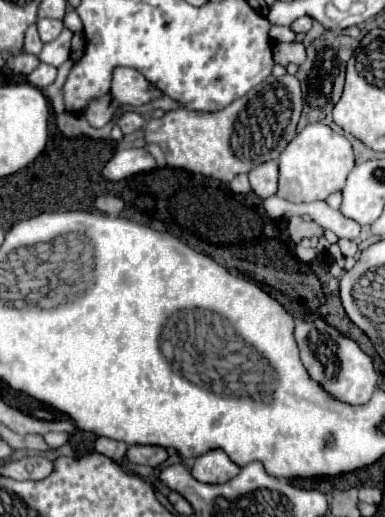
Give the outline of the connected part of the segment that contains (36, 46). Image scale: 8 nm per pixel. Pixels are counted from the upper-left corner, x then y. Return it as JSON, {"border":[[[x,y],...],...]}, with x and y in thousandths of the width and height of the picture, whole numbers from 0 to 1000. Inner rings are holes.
{"border":[[[83,46],[73,58],[68,58],[68,74],[62,74],[62,101],[68,104],[104,104],[109,97],[109,81],[99,74],[99,58],[94,50]]]}

